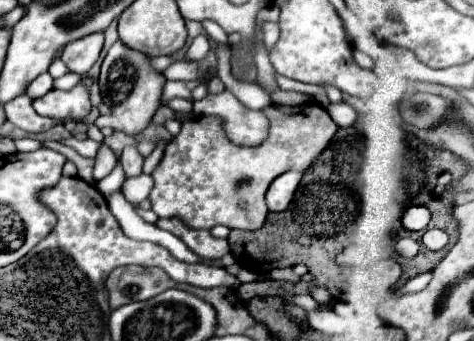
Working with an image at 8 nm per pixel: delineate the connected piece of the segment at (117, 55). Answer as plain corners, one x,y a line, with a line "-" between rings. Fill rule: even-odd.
119,41
109,49
107,57
101,65
99,75
99,87
103,95
103,103
109,107
109,115
99,115
95,125
101,127
113,127
115,131
121,131
125,135
139,135
149,123
153,113
159,109
157,97
161,97
161,85
165,83
165,77
149,67
149,59
141,57
141,53
133,53
125,49

